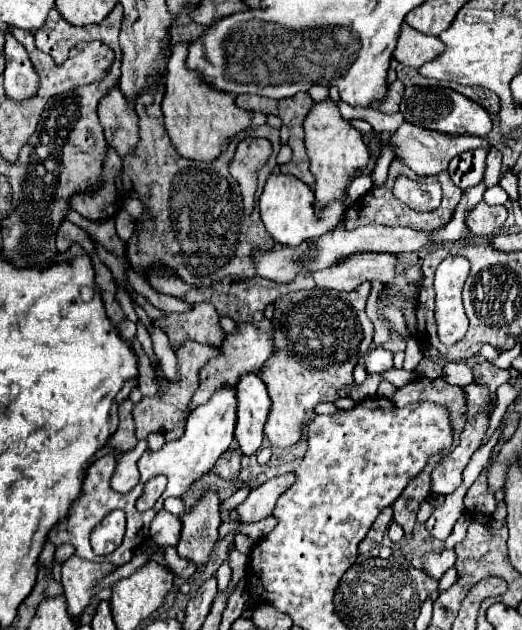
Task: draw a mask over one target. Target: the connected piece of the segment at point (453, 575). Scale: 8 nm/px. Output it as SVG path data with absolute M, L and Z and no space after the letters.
M454 567L447 570L447 572L445 572L441 580L439 580L438 589L431 594L430 599L432 600L432 602L434 602L437 599L438 593L450 588L450 586L452 586L456 582L456 580L457 580L457 570L455 570Z

